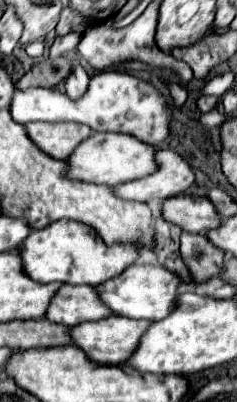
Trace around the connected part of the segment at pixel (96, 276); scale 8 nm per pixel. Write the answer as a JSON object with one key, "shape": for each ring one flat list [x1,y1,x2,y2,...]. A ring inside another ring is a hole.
{"shape":[[57,220,41,230,33,230,23,242,21,260,25,260,25,272,37,282,65,282,65,284,89,284,99,286,111,278,117,278,127,266,135,264,141,246,113,244,105,246,101,236,87,224,75,220]]}

